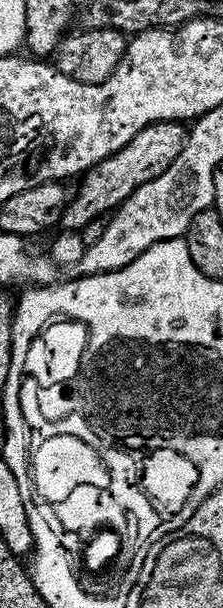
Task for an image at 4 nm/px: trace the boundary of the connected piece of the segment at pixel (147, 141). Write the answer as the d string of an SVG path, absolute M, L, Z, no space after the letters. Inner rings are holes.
M161 121L158 125L147 127L127 143L113 156L103 163L94 165L88 173L84 174L81 190L77 198L70 200L65 206L65 214L61 217L61 225L69 231L83 231L89 225L100 222L109 212L120 210L124 201L139 187L159 179L183 155L183 147L187 140L187 129L180 121Z

